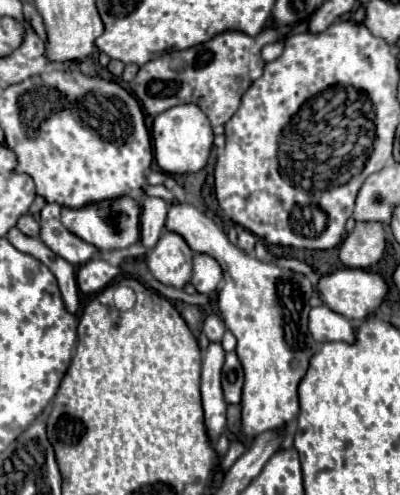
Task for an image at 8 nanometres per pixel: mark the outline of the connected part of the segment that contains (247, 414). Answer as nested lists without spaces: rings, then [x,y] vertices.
[[[179,201],[169,205],[169,213],[165,217],[165,229],[171,233],[177,233],[185,239],[185,243],[191,247],[191,251],[207,253],[223,269],[223,285],[219,291],[219,311],[223,317],[225,327],[235,335],[237,347],[235,353],[243,365],[245,383],[243,383],[243,397],[241,397],[241,425],[245,437],[257,437],[265,431],[283,429],[299,415],[299,401],[297,401],[297,385],[307,373],[309,359],[319,351],[321,343],[317,343],[309,329],[307,329],[307,315],[309,315],[309,297],[315,293],[315,287],[311,281],[307,281],[303,275],[293,271],[281,271],[273,263],[261,263],[255,257],[243,253],[239,247],[231,245],[223,229],[207,217],[201,209]]]

